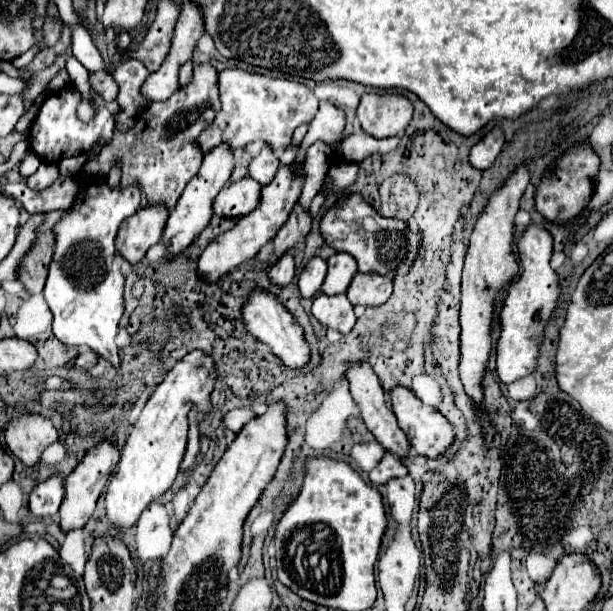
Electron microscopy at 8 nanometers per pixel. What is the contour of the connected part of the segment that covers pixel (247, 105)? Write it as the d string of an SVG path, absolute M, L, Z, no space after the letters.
M226 68L218 74L220 84L220 112L210 126L198 136L202 154L220 144L228 144L230 150L244 148L254 140L264 140L272 148L284 148L292 140L292 132L300 124L312 122L318 112L318 98L304 84L284 78L268 78L250 74L240 68Z

